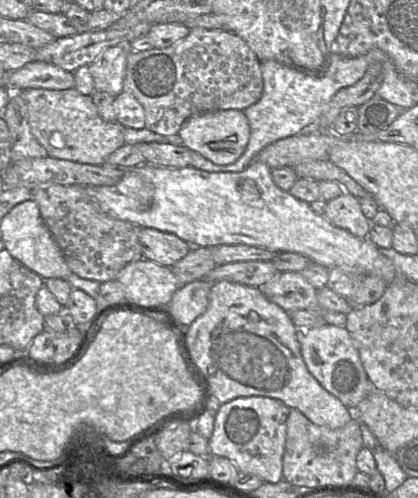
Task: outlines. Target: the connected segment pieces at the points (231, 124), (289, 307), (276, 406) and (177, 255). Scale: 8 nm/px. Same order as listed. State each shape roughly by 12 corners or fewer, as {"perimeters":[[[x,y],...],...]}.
{"perimeters":[[[242,110],[196,114],[184,146],[217,165],[237,161],[250,138]],[[282,272],[257,288],[288,313],[319,313],[327,325],[346,315],[322,309],[300,272]],[[281,400],[216,405],[210,456],[280,482],[289,412]],[[141,228],[143,258],[172,267],[192,248],[175,234]]]}

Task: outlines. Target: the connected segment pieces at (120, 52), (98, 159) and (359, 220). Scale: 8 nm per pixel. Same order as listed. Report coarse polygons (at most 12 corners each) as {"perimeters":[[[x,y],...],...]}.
{"perimeters":[[[128,45],[109,47],[89,65],[95,91],[122,92]],[[75,88],[24,89],[52,158],[101,165],[125,144]],[[346,192],[327,202],[324,217],[360,239],[370,220]]]}

